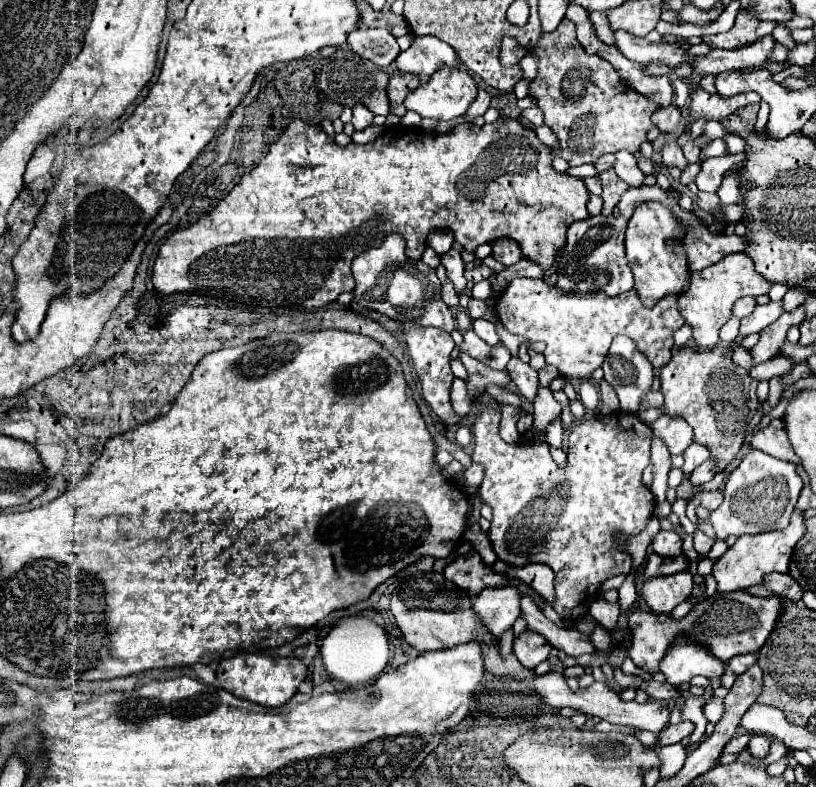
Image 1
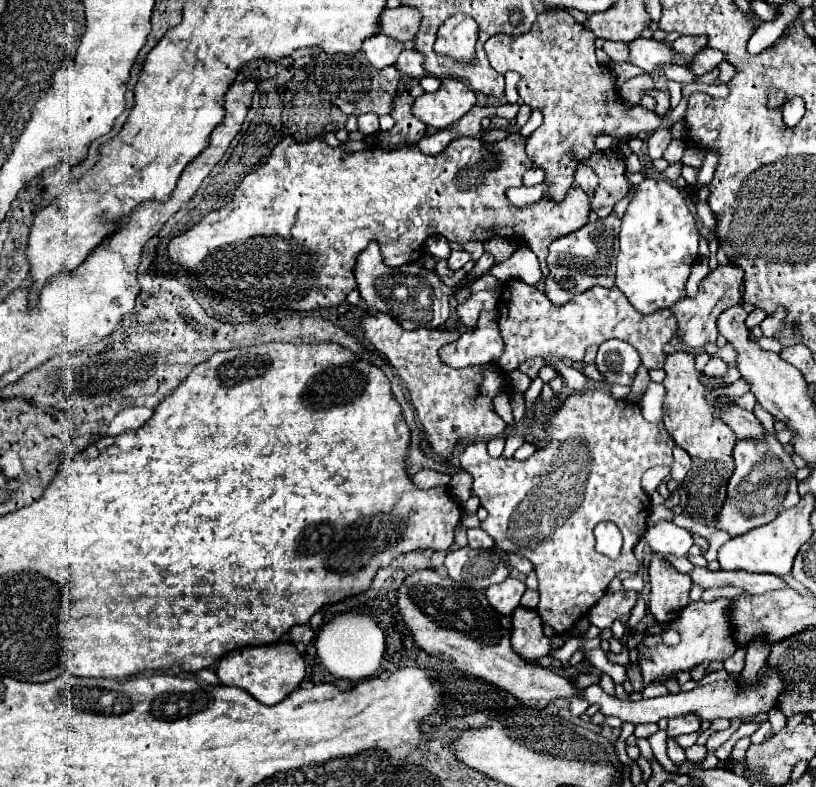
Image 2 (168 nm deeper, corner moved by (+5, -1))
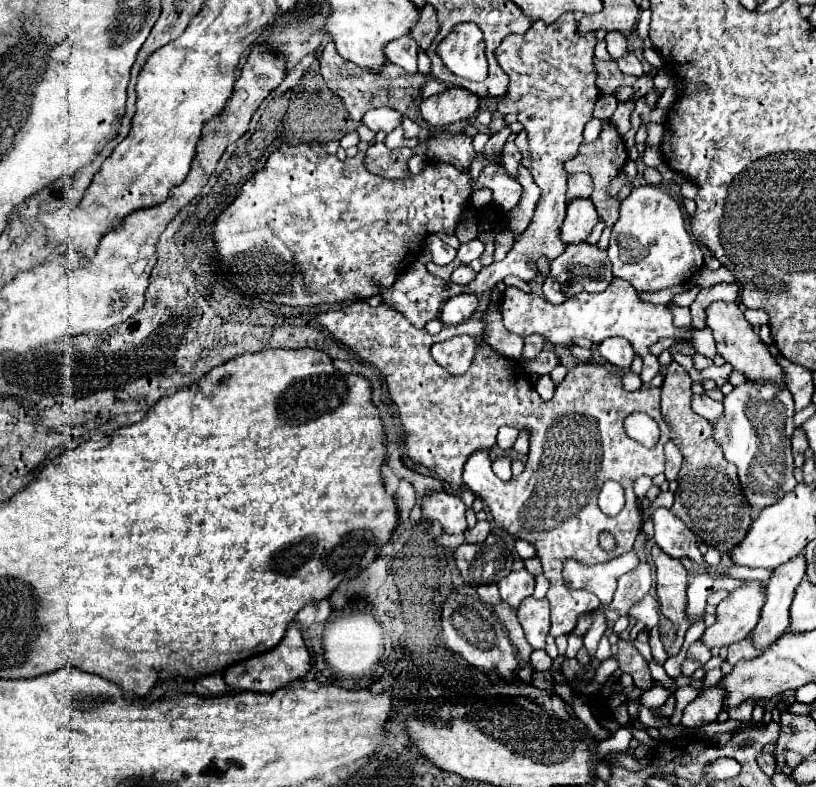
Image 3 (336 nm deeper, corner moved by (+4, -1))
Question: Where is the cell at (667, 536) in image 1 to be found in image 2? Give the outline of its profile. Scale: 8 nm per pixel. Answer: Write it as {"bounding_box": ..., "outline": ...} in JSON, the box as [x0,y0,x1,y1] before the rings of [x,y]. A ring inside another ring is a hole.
{"bounding_box":[643,521,693,557],"outline":[[[661,521],[653,527],[649,527],[645,531],[643,539],[659,555],[673,553],[673,555],[681,557],[681,555],[687,555],[689,547],[693,545],[691,533],[687,529],[681,529],[681,527],[673,525],[671,521]]]}

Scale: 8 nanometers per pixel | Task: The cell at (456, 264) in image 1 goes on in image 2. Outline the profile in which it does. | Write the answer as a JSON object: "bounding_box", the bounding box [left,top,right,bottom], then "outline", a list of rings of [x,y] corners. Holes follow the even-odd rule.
{"bounding_box":[447,251,471,271],"outline":[[[451,251],[449,259],[447,259],[447,265],[449,265],[451,271],[457,271],[457,269],[461,269],[469,259],[471,259],[471,255],[469,255],[467,251]]]}

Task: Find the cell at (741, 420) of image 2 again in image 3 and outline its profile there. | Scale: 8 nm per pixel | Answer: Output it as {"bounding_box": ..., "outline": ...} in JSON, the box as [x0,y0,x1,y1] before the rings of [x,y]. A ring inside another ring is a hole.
{"bounding_box":[692,395,722,423],"outline":[[[692,395],[692,409],[698,413],[698,415],[702,415],[702,417],[706,417],[710,423],[714,423],[720,415],[722,415],[722,403],[720,401],[714,401],[714,399],[710,399],[708,395]]]}

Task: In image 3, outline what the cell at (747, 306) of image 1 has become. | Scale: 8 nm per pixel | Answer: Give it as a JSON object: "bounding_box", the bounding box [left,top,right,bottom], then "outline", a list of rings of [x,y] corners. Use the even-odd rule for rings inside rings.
{"bounding_box":[706,301,782,381],"outline":[[[716,301],[710,303],[710,307],[706,307],[706,325],[712,329],[716,345],[718,345],[718,353],[726,359],[726,363],[730,363],[734,369],[742,371],[748,379],[774,379],[774,381],[782,381],[782,369],[776,363],[776,359],[770,355],[768,347],[760,341],[760,337],[752,331],[752,325],[746,321],[744,313],[740,311],[738,303],[724,303],[724,301]]]}

